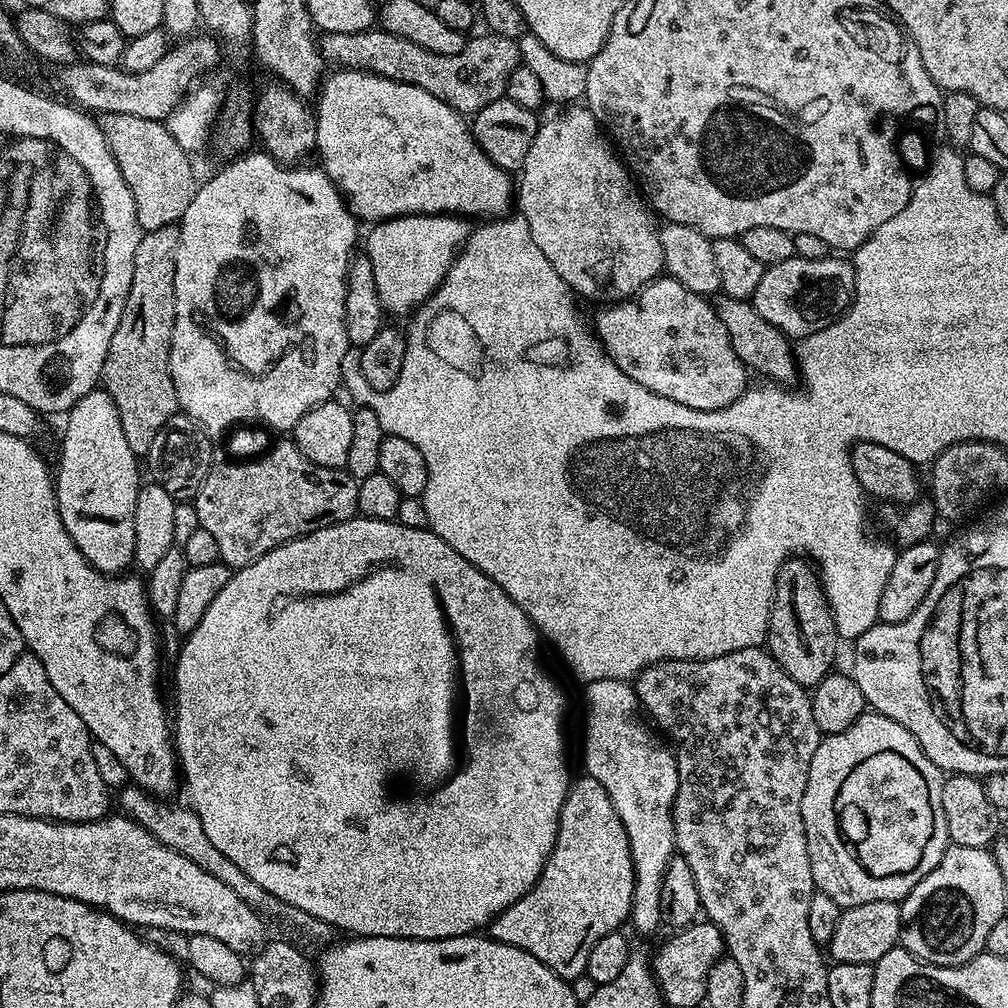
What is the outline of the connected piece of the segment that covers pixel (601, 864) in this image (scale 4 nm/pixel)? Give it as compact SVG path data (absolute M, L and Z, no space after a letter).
M580 774L577 780L575 777L569 783L566 802L560 811L556 841L538 882L522 898L518 898L518 902L496 915L490 925L490 936L506 946L518 946L518 950L534 954L538 962L571 982L584 975L586 958L590 958L594 942L617 931L620 923L631 917L633 898L634 862L630 858L630 842L618 818L618 810L601 782L587 774Z

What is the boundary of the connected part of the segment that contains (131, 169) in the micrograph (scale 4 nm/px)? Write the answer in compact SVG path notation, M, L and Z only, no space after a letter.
M103 114L98 120L102 134L122 170L122 178L134 198L138 226L144 232L158 230L162 226L179 225L186 214L186 206L194 198L198 187L196 172L192 169L193 157L178 142L174 142L174 134L170 134L167 123L150 118L134 118L134 114Z

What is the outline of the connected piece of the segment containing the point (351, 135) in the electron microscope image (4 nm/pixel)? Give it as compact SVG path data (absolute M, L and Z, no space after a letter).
M349 68L330 72L323 77L318 89L320 105L314 108L316 152L324 172L347 200L357 221L379 222L392 220L395 216L445 214L500 218L511 209L508 208L511 204L513 207L513 177L486 158L472 137L469 121L461 113L413 84Z

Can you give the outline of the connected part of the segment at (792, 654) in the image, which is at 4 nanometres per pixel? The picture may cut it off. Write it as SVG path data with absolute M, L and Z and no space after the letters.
M790 558L776 576L776 595L772 598L772 613L768 619L766 651L773 656L806 690L815 688L822 678L833 671L838 633L828 605L828 595L820 583L817 569L807 559Z

